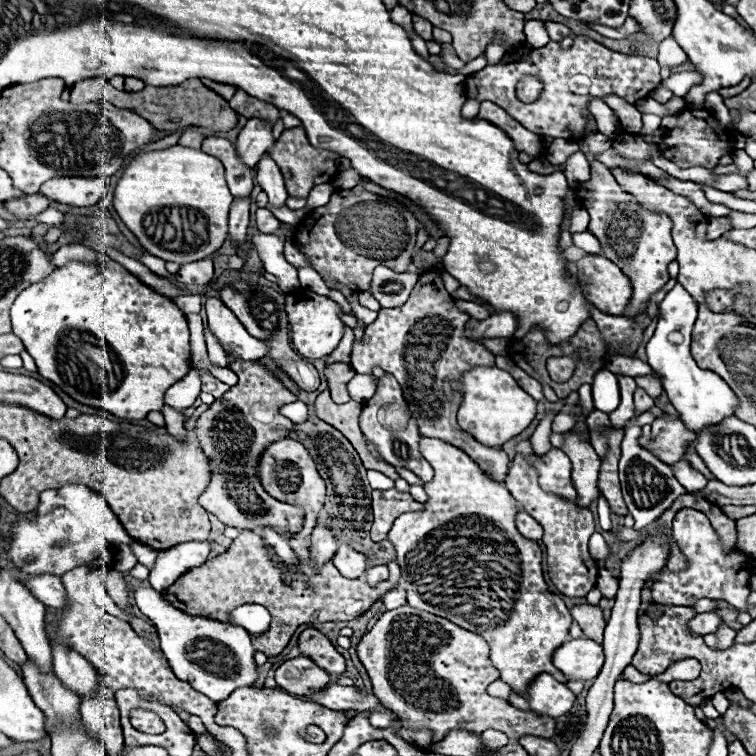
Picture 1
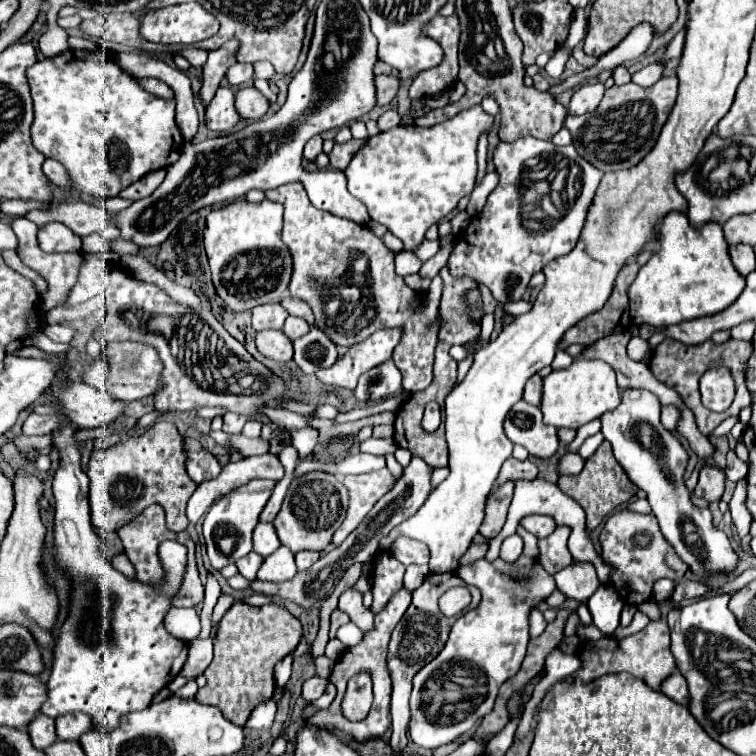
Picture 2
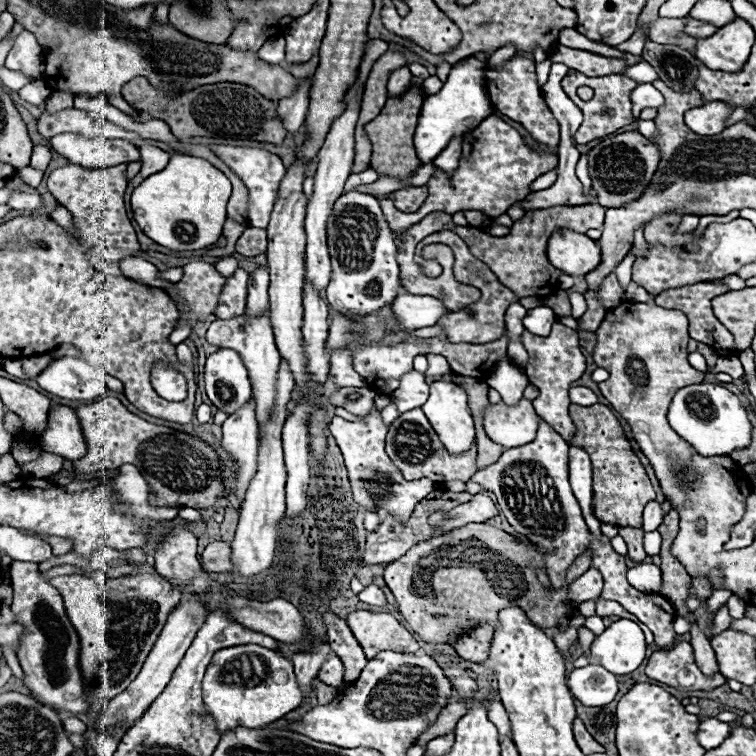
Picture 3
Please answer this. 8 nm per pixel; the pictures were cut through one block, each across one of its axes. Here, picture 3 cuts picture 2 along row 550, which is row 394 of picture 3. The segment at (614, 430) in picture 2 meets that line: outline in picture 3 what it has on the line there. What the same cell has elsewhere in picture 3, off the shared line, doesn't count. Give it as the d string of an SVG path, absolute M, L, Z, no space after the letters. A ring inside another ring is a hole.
M694 384L680 388L672 398L668 420L672 428L700 454L700 456L730 456L736 450L744 450L752 440L752 424L746 408L730 390L716 384ZM702 402L710 404L712 416L702 420Z

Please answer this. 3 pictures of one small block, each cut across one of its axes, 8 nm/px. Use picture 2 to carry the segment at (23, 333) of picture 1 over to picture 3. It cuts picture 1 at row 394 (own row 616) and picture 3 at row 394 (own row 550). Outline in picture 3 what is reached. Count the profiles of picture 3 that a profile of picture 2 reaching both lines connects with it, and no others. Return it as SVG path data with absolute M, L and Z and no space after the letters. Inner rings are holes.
M64 356L64 358L52 360L52 364L46 366L36 376L36 382L44 390L48 390L48 392L52 392L52 394L56 394L60 398L68 398L68 400L98 400L106 392L106 382L100 376L98 368L96 366L90 366L82 358L72 358L72 356ZM156 360L152 364L152 386L170 402L180 402L186 398L186 378L170 362Z

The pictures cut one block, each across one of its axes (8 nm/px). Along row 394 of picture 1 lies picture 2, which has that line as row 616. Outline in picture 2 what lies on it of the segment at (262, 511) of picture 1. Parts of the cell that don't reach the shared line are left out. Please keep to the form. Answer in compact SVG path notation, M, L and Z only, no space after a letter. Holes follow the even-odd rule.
M242 600L234 602L230 606L230 610L224 614L224 618L218 622L216 626L216 636L214 636L214 658L210 662L210 666L204 670L206 676L206 686L198 690L196 700L202 704L214 704L222 710L222 714L236 726L244 726L244 722L248 720L250 712L262 704L268 702L274 694L274 674L272 674L272 666L276 666L276 662L280 662L280 658L288 656L300 642L302 638L302 624L296 616L292 616L286 608L280 606L250 606Z

